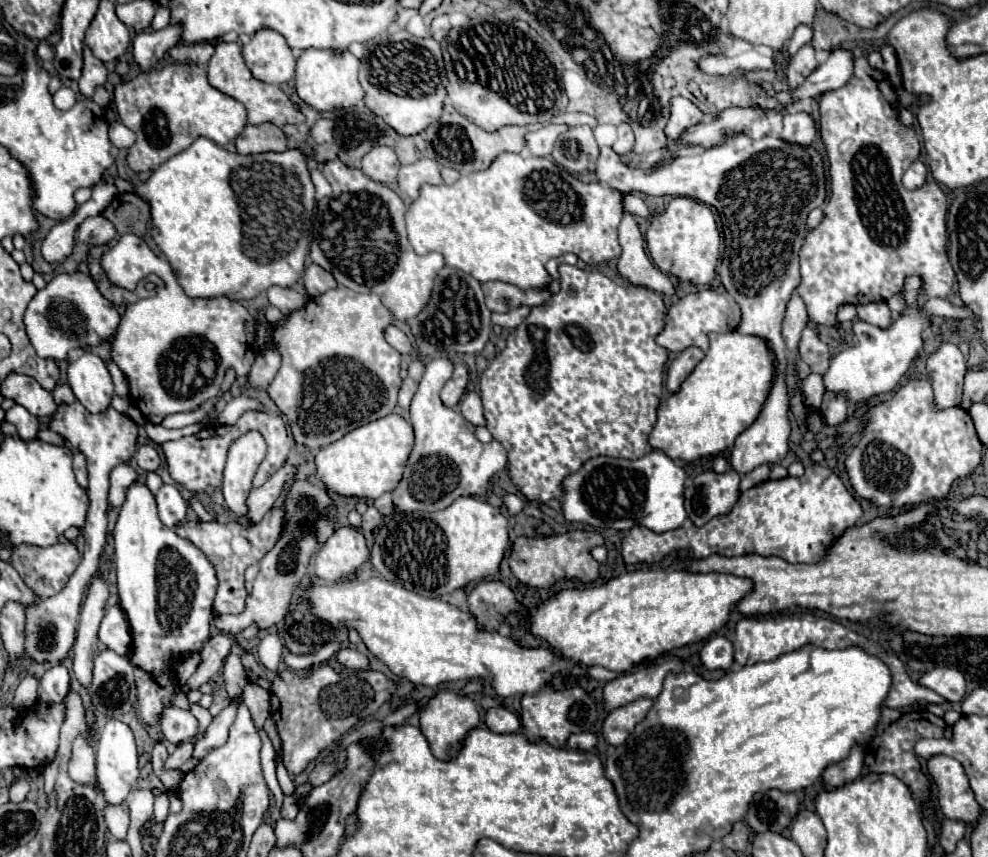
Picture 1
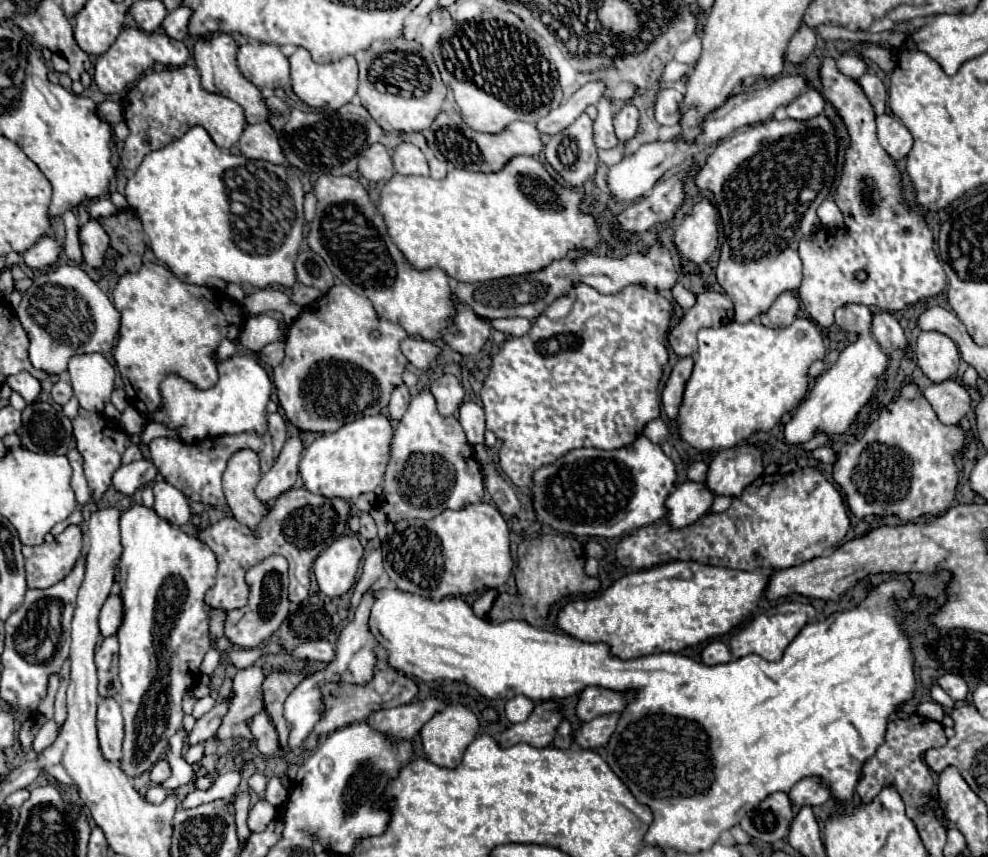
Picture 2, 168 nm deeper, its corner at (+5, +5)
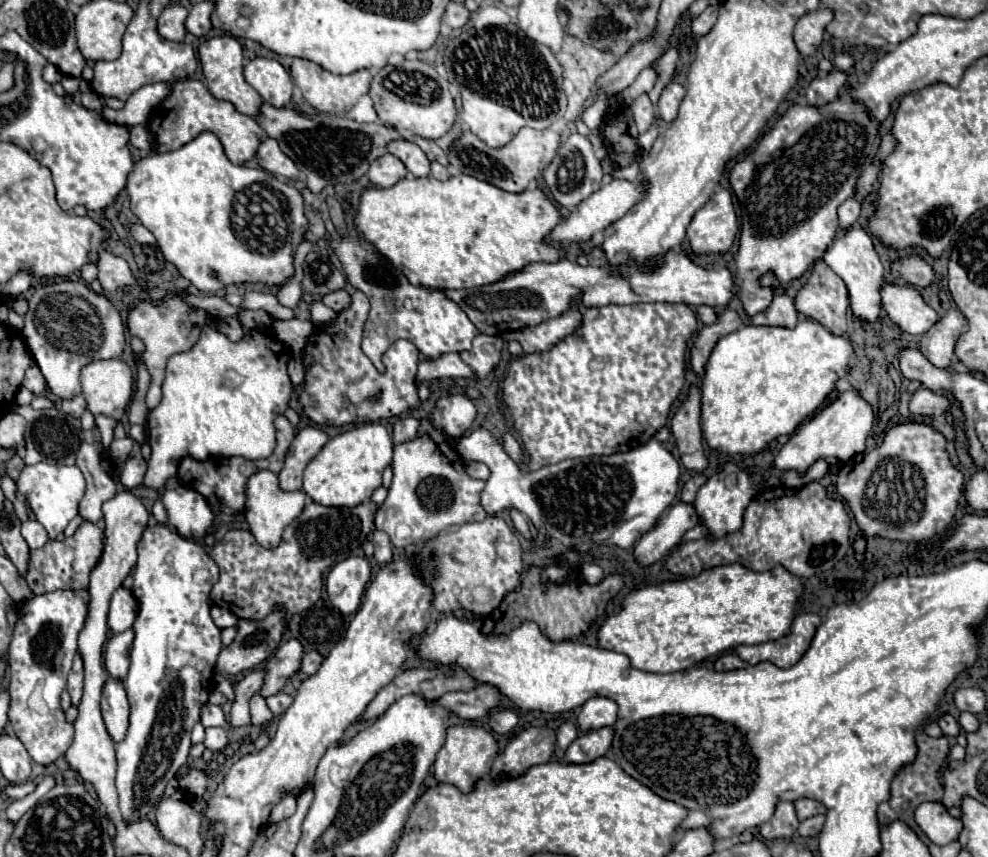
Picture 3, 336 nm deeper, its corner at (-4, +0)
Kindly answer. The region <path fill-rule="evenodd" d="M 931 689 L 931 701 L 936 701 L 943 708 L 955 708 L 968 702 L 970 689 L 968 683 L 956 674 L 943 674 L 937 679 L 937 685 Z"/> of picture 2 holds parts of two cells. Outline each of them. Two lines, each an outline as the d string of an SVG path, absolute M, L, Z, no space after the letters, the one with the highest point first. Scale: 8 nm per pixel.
M956 674L941 675L941 677L937 679L937 685L948 693L950 698L958 704L968 702L970 698L968 683Z
M934 685L931 689L931 701L936 701L938 704L941 704L943 708L955 708L958 703L956 703L948 693L946 693L939 685Z

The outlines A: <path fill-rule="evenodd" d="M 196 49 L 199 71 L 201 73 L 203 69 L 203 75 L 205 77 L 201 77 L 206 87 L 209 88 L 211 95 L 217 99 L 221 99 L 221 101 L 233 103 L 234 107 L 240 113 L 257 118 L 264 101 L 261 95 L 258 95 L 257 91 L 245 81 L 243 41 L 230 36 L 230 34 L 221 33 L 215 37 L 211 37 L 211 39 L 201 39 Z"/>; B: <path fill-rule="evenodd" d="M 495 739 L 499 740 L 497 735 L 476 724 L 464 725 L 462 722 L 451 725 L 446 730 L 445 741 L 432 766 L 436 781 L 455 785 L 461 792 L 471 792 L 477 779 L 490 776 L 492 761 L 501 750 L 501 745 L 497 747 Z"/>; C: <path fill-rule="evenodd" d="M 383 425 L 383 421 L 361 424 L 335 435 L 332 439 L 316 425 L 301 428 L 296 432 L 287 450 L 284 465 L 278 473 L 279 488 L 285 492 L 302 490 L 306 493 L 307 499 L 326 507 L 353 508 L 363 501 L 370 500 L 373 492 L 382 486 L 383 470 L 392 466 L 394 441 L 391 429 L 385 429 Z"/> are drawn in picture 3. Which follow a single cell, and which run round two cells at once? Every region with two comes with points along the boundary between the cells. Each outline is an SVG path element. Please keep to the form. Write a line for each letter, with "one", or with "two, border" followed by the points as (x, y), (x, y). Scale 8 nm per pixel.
A: one
B: one
C: two, border (328, 438), (304, 467), (301, 475), (302, 489)

